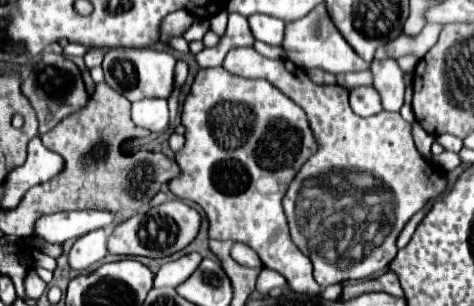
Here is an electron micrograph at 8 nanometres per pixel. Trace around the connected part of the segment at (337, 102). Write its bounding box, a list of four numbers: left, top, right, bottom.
[222,48,448,288]

